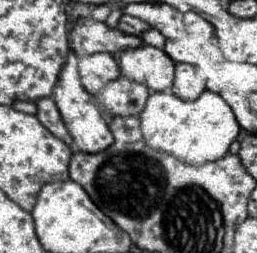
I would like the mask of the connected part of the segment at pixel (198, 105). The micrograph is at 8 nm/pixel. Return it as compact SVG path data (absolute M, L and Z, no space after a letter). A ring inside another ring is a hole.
M152 92L148 96L146 108L140 114L140 128L144 142L150 148L172 154L192 166L202 166L224 158L240 132L232 108L214 92L202 92L192 102L186 102L170 92Z

